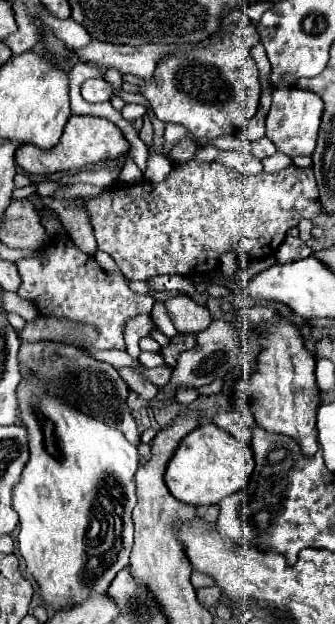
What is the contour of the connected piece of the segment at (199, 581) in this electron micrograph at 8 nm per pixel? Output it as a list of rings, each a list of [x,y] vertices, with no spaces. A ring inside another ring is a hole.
[[[193,570],[193,574],[191,574],[191,582],[193,582],[193,586],[195,586],[197,590],[203,588],[203,586],[215,586],[215,580],[213,580],[209,574],[197,572],[197,570]]]

